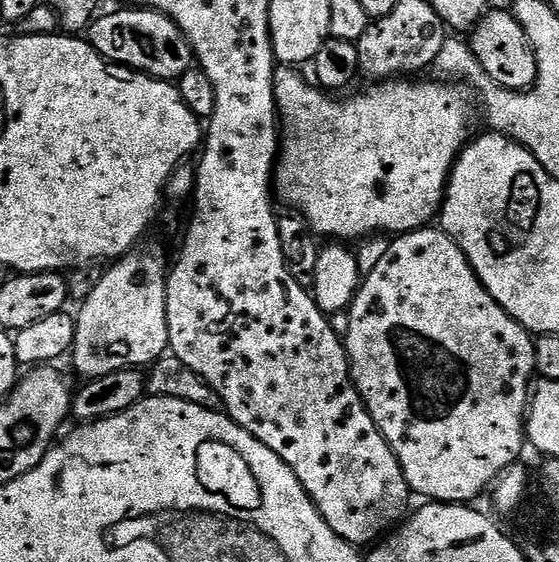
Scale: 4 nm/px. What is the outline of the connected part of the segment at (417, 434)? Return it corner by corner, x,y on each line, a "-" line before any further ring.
440,228
411,230
410,233
395,237
386,255
380,259
374,271
359,285
358,293
350,303
351,328
344,339
350,373
354,386
361,396
366,410
373,418
378,430
392,447
401,464
406,483
415,495
423,494
423,499
436,502
470,504
482,493
489,491
500,475
509,466
515,465
522,454
522,445
527,445
526,415
532,397
532,383
536,378
535,344
533,335
516,321
506,310
500,308
492,295
471,268
463,250

